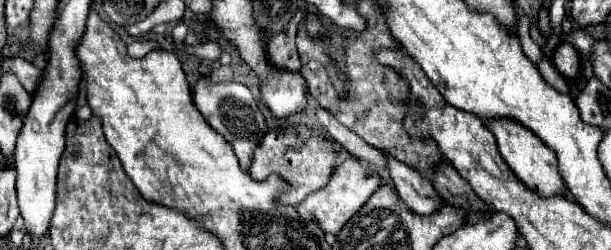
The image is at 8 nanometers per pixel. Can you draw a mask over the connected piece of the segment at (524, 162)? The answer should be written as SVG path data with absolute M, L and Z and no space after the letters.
M495 118L495 120L485 120L485 126L489 132L497 138L497 148L503 160L509 164L509 168L517 174L519 180L523 180L529 188L543 196L555 196L565 190L565 182L561 174L557 172L557 158L555 152L545 146L529 128L521 126L519 122L513 122L511 118Z

